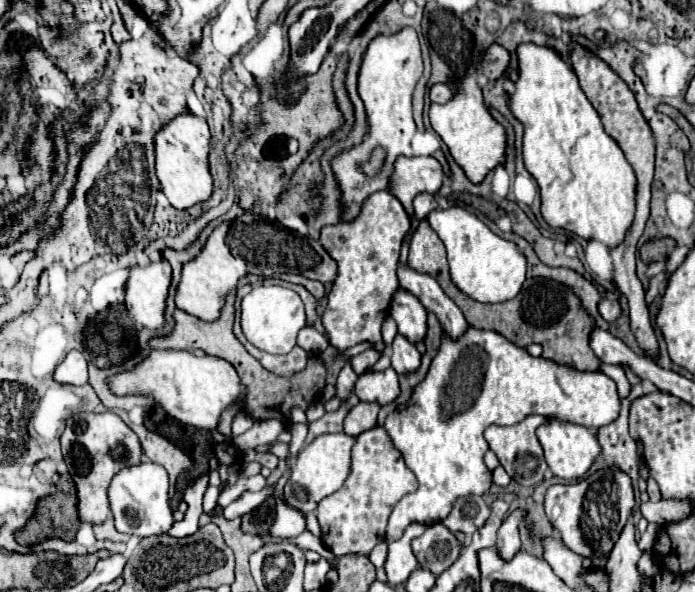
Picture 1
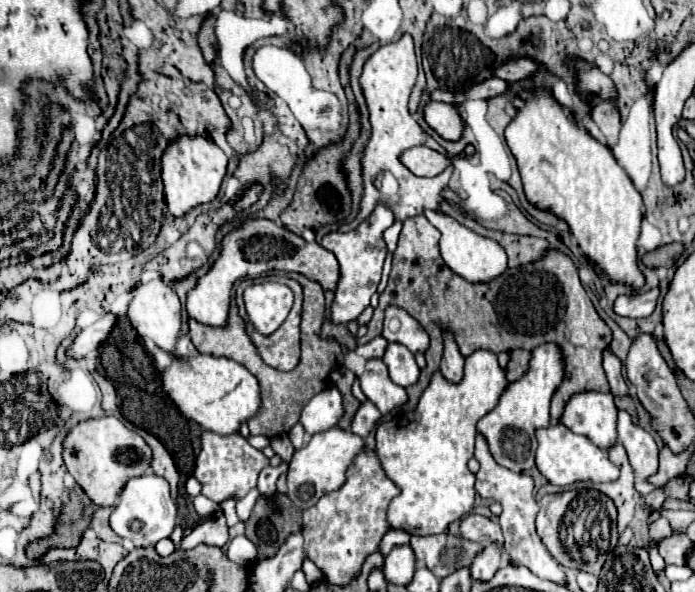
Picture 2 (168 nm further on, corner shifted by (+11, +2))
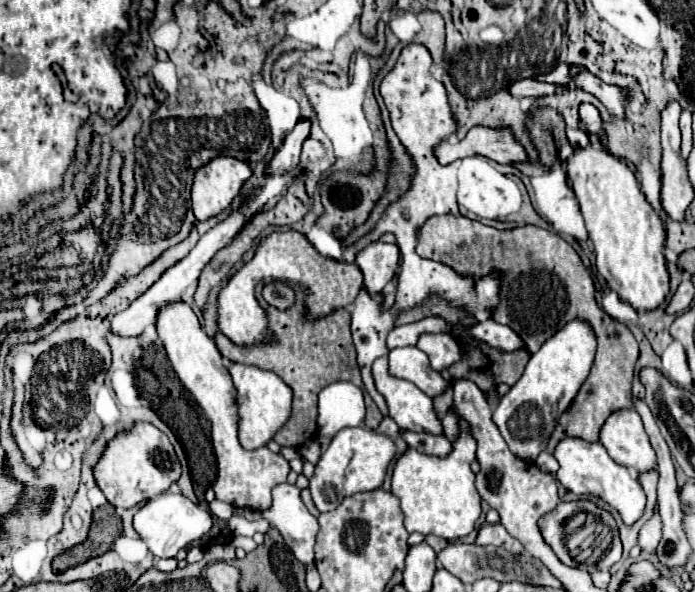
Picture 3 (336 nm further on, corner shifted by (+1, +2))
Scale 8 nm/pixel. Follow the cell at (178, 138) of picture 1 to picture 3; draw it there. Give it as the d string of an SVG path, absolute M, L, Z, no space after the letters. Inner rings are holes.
M215 157L195 173L191 201L199 221L207 221L229 209L243 183L251 177L247 163L233 157Z

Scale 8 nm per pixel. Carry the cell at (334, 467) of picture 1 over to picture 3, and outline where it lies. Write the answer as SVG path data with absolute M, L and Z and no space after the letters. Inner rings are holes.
M367 427L341 429L333 437L327 451L321 455L321 459L315 467L315 475L309 481L309 491L313 495L317 509L319 511L333 511L349 495L355 495L361 491L381 489L387 467L391 465L395 453L397 453L395 441L387 435L375 433Z

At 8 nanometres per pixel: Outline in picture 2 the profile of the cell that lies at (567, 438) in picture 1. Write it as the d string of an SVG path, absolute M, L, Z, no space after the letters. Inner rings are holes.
M557 423L557 425L549 425L545 429L537 429L537 469L541 471L541 475L553 483L553 485L571 485L575 481L613 481L619 477L619 467L613 465L605 451L601 451L591 439L577 435L573 431L569 431L565 425Z

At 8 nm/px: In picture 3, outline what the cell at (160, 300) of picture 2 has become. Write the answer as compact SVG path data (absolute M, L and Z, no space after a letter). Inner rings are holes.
M173 303L163 311L159 311L157 333L165 343L165 351L169 355L169 361L177 377L181 379L185 389L195 397L197 405L211 421L213 449L217 455L217 479L213 483L217 499L241 509L267 511L271 507L273 487L287 481L291 467L287 459L275 455L273 451L267 451L265 447L257 451L245 451L241 447L237 439L237 425L239 425L237 391L227 367L223 365L223 357L215 341L211 341L211 337L207 337L207 333L201 329L199 317L193 313L193 309L187 303Z

